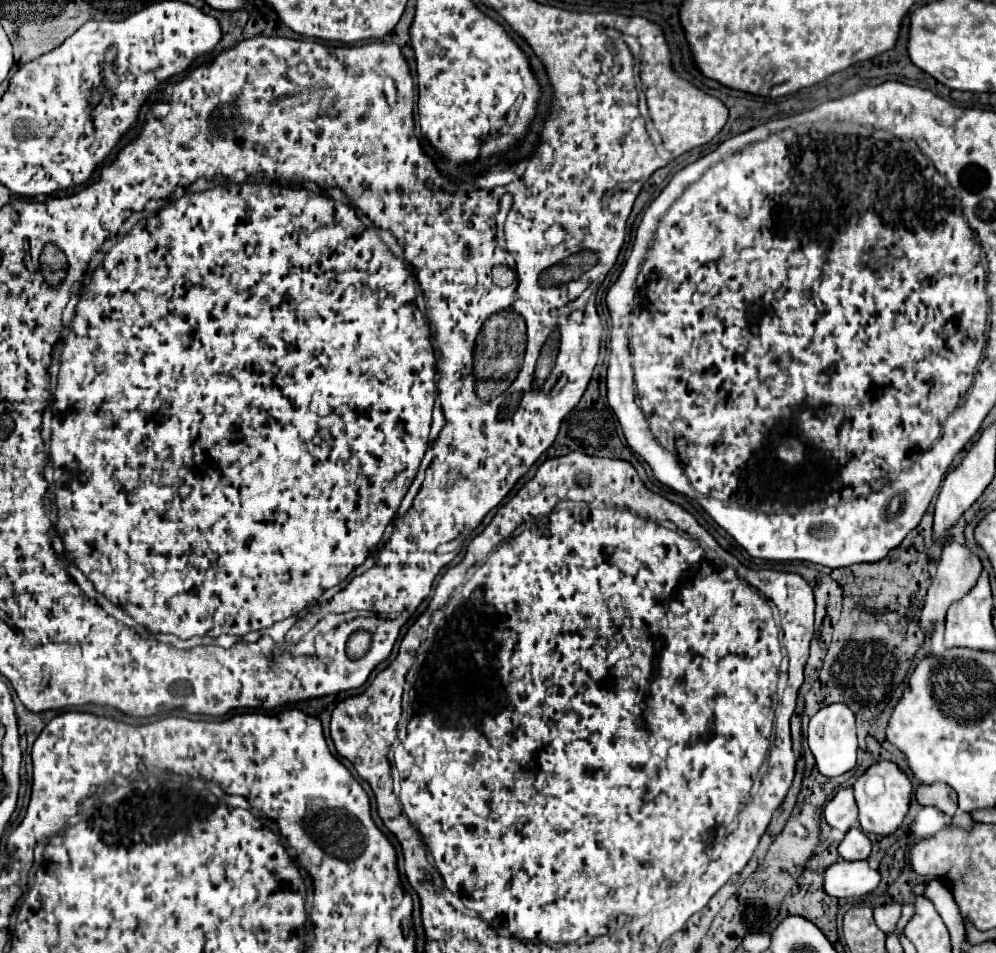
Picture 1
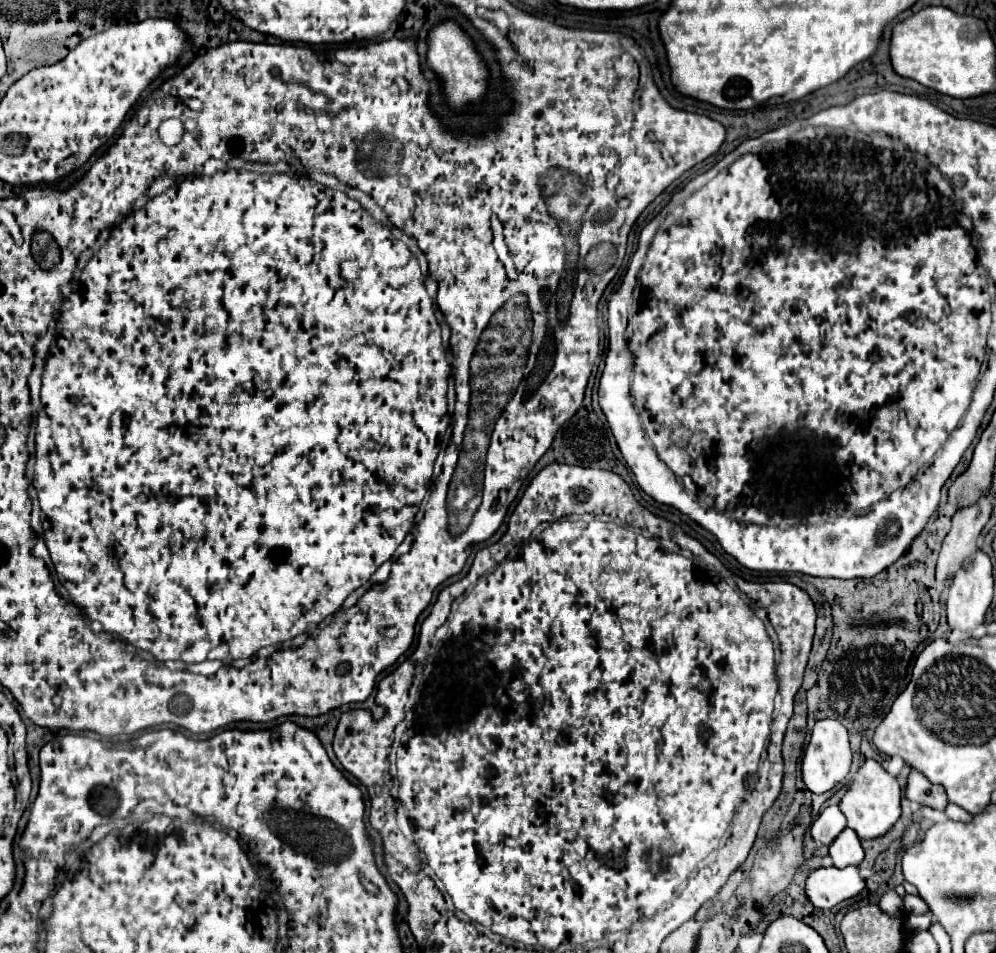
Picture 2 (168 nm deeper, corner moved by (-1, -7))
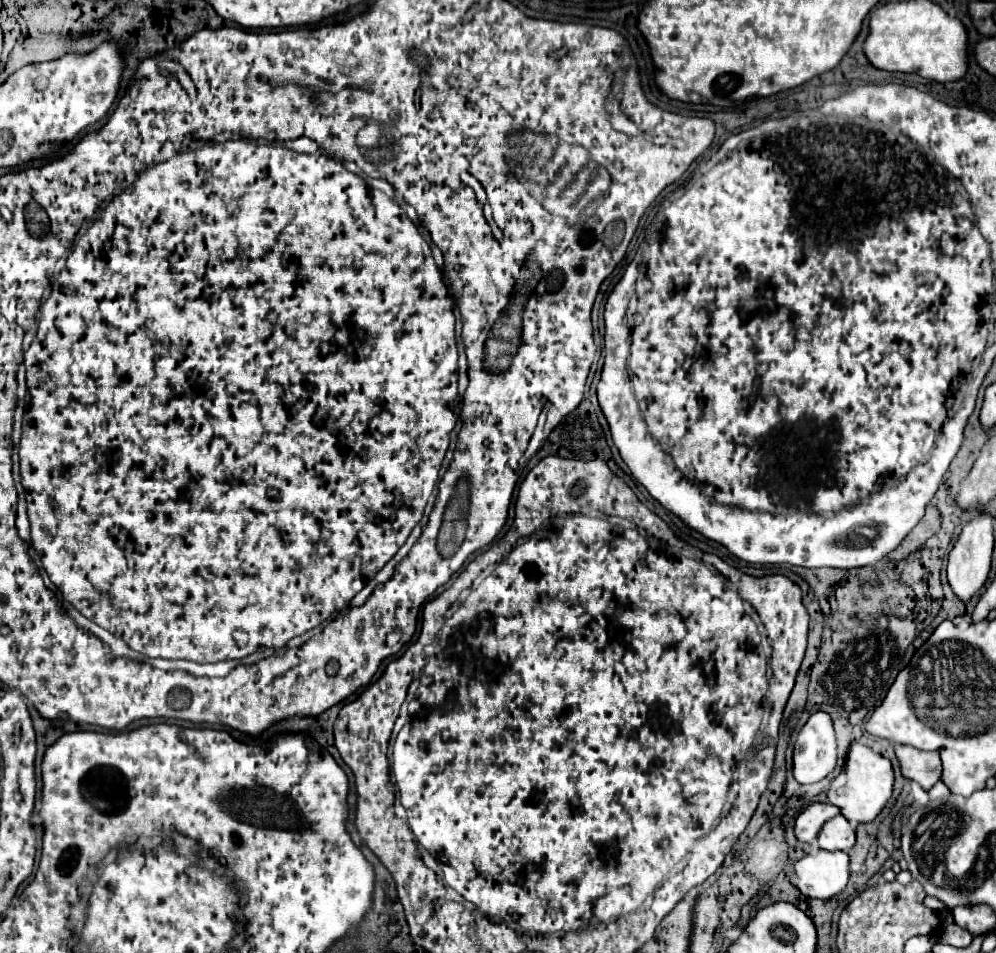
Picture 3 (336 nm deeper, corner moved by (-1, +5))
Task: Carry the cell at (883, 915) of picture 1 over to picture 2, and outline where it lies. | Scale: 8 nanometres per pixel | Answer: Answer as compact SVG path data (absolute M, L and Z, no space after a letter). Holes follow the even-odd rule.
M887 890L879 900L879 908L887 914L901 914L903 912L903 900L895 890Z

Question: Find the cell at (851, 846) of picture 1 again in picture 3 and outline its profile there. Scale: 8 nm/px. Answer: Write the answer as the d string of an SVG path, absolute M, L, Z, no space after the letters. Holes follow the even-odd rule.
M841 814L831 818L819 832L819 846L823 850L851 850L855 846L855 828Z

